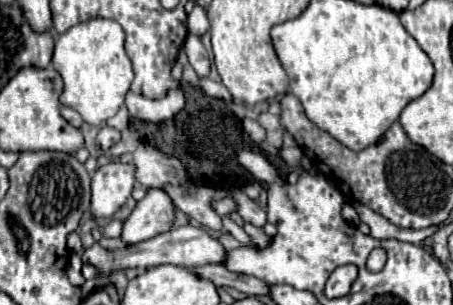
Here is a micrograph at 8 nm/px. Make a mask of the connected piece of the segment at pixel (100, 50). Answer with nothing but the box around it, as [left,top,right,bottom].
[52,19,134,125]

